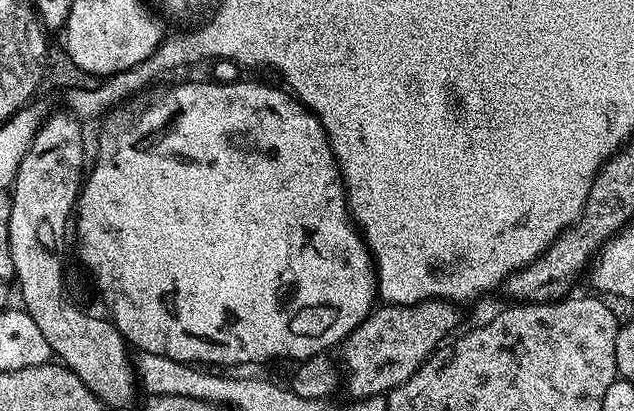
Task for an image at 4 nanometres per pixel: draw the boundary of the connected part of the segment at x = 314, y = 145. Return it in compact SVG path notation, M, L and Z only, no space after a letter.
M181 83L178 87L173 87L162 99L157 99L137 120L133 123L133 131L113 131L110 135L105 135L101 139L101 144L97 147L97 160L92 160L87 174L84 176L81 193L77 196L75 208L75 231L77 227L77 251L81 254L81 263L93 274L93 283L101 290L101 299L105 302L108 318L119 329L121 336L130 348L138 352L146 351L155 353L159 357L171 357L171 361L179 361L190 365L216 365L221 369L241 369L244 363L265 363L268 359L293 359L300 361L309 359L313 355L326 354L330 349L336 348L343 342L350 333L363 320L369 316L369 312L374 310L375 302L375 268L373 256L369 254L369 247L361 238L360 231L357 230L350 214L349 201L345 198L345 180L341 178L341 170L337 164L337 158L333 156L333 150L329 144L327 133L323 129L317 116L309 111L299 100L297 100L288 90L280 86L268 87L265 83Z

